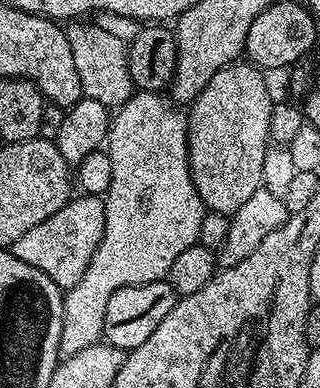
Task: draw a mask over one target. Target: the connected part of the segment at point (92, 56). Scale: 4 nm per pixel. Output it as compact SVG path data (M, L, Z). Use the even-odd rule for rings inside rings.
M78 19L65 26L70 53L78 71L79 83L83 87L85 98L99 101L115 109L124 104L134 93L132 78L129 73L127 42L105 31L96 23Z

